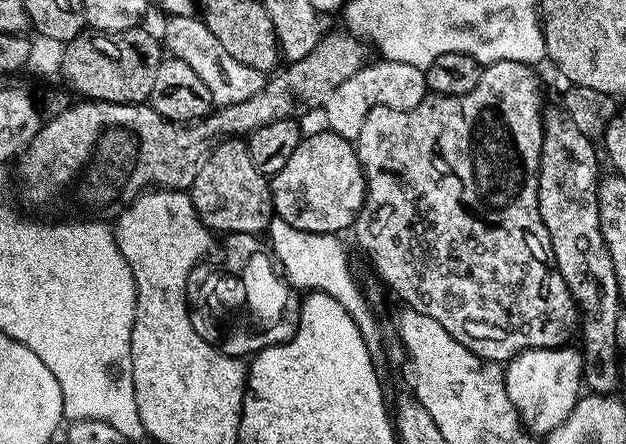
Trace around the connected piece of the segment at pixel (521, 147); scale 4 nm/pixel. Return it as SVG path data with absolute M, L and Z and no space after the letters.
M495 62L484 66L475 87L471 87L471 91L463 95L427 95L414 109L396 109L382 105L375 107L363 119L359 135L355 138L357 158L361 160L361 168L365 170L365 206L357 212L355 222L358 243L373 256L382 279L393 288L393 293L399 300L405 301L401 303L423 315L431 315L431 319L435 319L435 323L439 323L443 331L450 333L456 341L461 341L463 347L467 347L467 351L485 361L508 363L529 349L545 349L545 341L549 341L549 349L553 349L553 341L565 345L572 333L574 336L579 325L577 305L555 263L551 239L539 215L537 180L545 126L541 81L537 78L537 71L534 66L521 62Z

